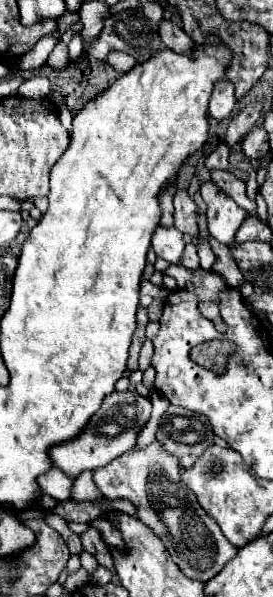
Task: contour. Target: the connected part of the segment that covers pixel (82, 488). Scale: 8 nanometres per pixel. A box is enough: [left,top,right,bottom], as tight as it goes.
[72,471,102,501]

